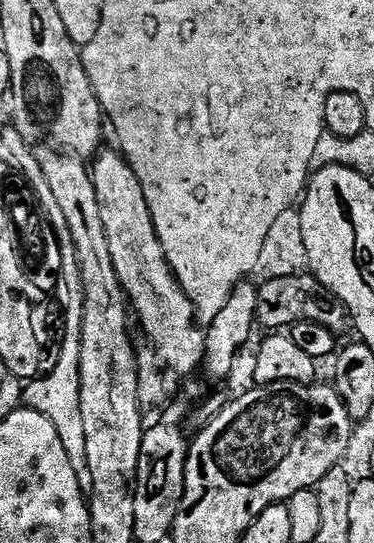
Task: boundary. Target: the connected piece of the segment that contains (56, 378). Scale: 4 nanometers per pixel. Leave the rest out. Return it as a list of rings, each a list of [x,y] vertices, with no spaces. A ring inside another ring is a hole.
[[[70,338],[70,350],[66,354],[57,351],[54,358],[54,371],[51,374],[27,381],[24,386],[24,402],[29,409],[40,412],[40,416],[48,416],[52,424],[56,424],[56,433],[64,448],[68,451],[68,460],[72,460],[72,468],[76,468],[76,476],[84,488],[92,484],[92,476],[86,463],[86,441],[84,440],[84,420],[80,412],[80,340]]]

